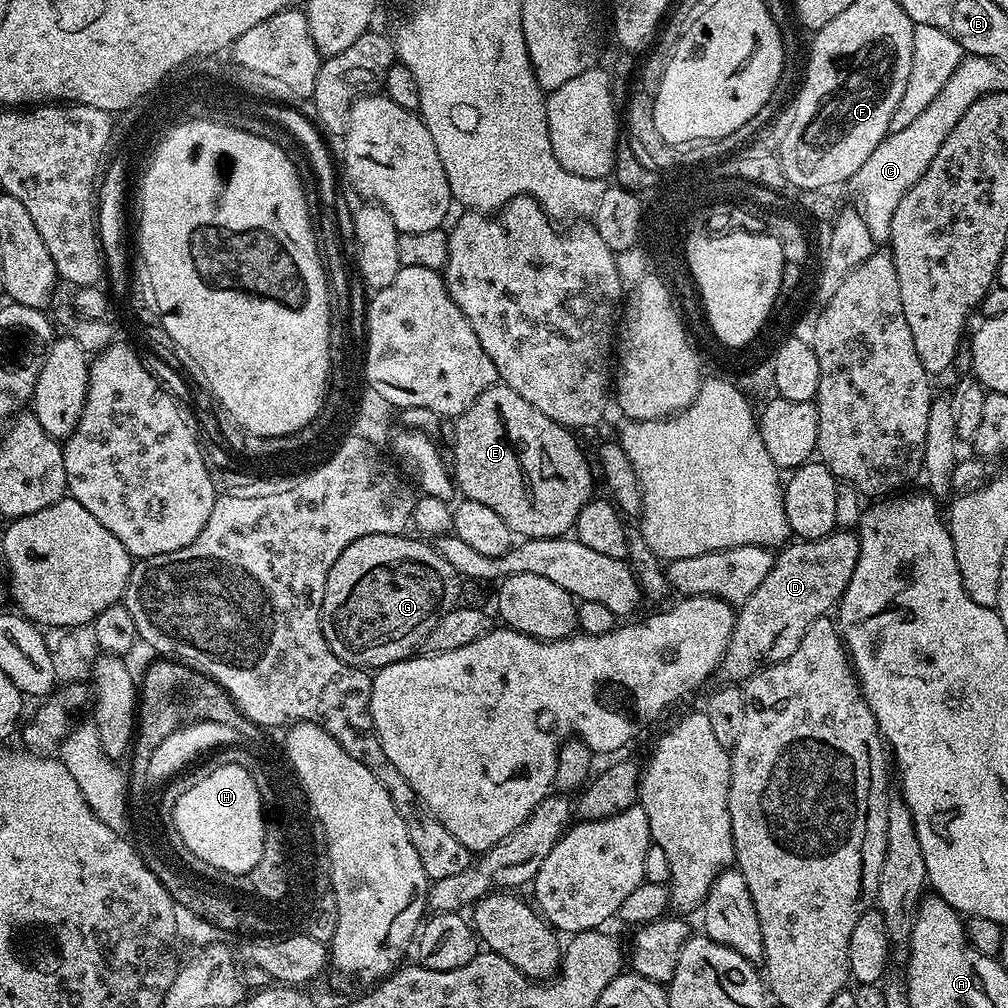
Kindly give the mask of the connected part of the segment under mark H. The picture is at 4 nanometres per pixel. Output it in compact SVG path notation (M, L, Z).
M240 762L222 764L218 770L207 771L197 784L190 786L190 790L178 798L170 824L176 827L185 849L233 878L247 877L260 864L265 831L264 804L258 786Z

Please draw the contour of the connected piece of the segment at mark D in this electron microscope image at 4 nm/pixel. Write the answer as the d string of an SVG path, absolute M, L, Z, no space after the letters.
M837 530L817 540L797 539L789 543L773 559L770 574L766 574L764 581L758 585L758 590L754 590L754 594L750 594L750 598L746 598L746 602L739 605L736 625L719 666L719 671L724 672L723 679L728 682L744 682L749 676L756 675L759 669L790 658L790 654L798 650L798 642L806 638L806 630L810 630L814 621L827 617L831 613L828 611L831 608L833 611L839 605L840 598L858 566L859 557L860 538L852 530Z

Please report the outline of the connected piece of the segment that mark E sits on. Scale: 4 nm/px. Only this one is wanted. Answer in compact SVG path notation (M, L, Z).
M497 382L491 388L487 388L463 414L455 417L454 443L451 445L451 447L453 446L452 456L456 459L456 468L454 464L455 487L459 491L461 488L467 499L482 502L482 506L490 506L490 510L494 510L494 514L498 514L498 518L502 518L502 522L506 522L506 526L510 526L510 530L517 537L526 540L541 540L555 536L567 537L576 527L578 514L582 514L582 508L594 496L594 492L592 492L592 468L588 465L588 456L580 449L579 442L572 436L575 435L569 429L563 428L562 425L550 418L546 418L546 414L542 414L542 410L534 410L534 406L530 406L530 402L526 402L526 398L522 398L522 394L514 394L514 390L510 390L504 384Z

